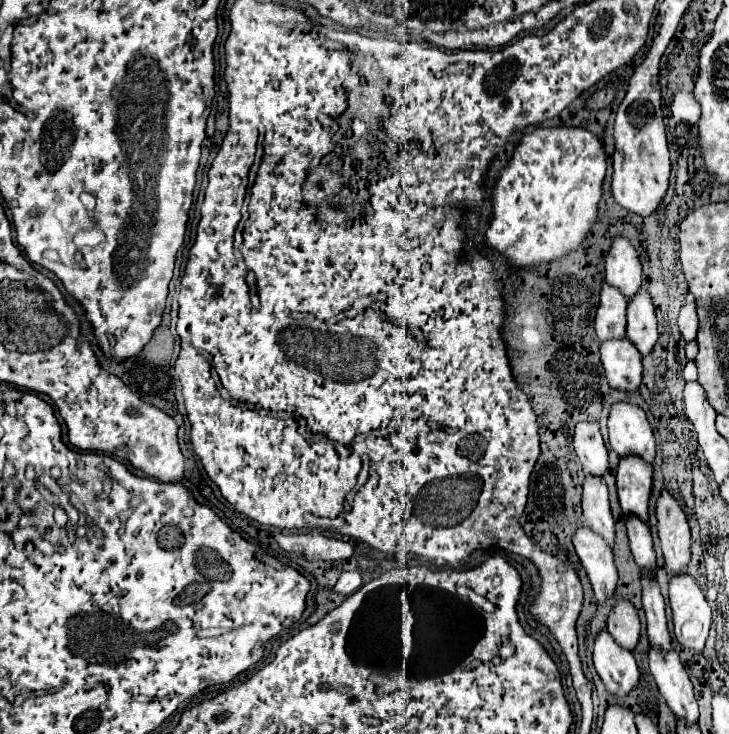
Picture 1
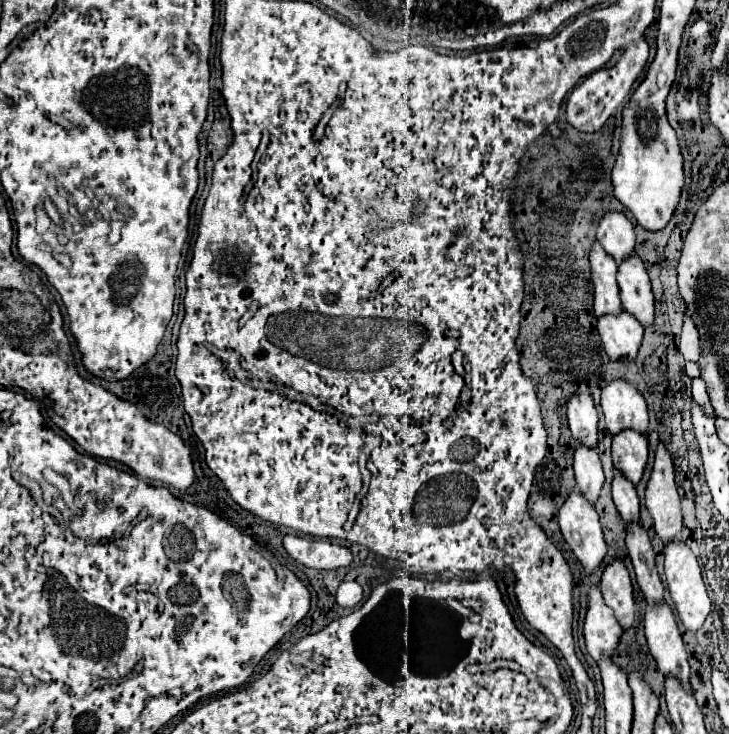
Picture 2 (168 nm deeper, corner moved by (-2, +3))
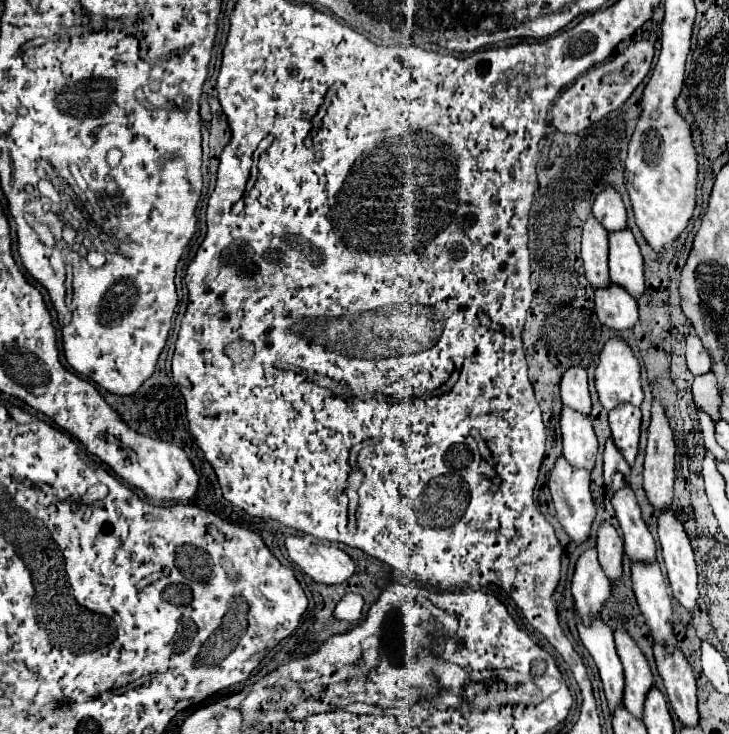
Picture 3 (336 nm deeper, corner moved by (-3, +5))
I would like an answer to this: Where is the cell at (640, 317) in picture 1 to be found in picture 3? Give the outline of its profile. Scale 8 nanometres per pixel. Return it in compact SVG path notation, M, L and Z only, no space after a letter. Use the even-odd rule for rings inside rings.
M614 231L610 235L610 277L632 297L640 297L644 293L644 265L642 255L636 245L632 231Z

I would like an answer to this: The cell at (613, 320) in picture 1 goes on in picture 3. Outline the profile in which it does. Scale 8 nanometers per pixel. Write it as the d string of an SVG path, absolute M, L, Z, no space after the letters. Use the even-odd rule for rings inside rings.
M592 215L582 229L582 261L588 283L594 289L608 287L608 231Z

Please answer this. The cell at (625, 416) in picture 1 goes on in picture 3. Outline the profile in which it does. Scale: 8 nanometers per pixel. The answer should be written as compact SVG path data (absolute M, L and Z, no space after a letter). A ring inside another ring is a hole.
M608 339L596 365L596 391L606 411L614 409L620 401L636 407L642 403L640 365L630 345L624 339Z

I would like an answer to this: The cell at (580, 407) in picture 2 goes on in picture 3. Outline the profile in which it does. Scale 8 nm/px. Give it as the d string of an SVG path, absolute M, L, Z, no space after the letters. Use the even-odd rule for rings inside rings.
M574 365L566 369L560 381L560 395L562 395L564 405L574 407L576 411L582 411L586 415L590 413L592 403L590 403L590 393L588 393L588 377L582 365Z

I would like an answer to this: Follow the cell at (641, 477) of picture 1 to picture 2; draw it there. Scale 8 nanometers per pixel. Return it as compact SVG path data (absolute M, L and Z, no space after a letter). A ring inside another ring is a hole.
M627 429L613 437L615 469L625 473L625 479L629 479L633 485L641 481L647 467L647 459L649 459L649 445L641 433Z

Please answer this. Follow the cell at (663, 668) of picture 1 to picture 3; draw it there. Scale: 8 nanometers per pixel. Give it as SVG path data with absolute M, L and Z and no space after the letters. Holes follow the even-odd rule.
M632 563L632 591L656 643L676 647L672 635L672 603L658 563Z

